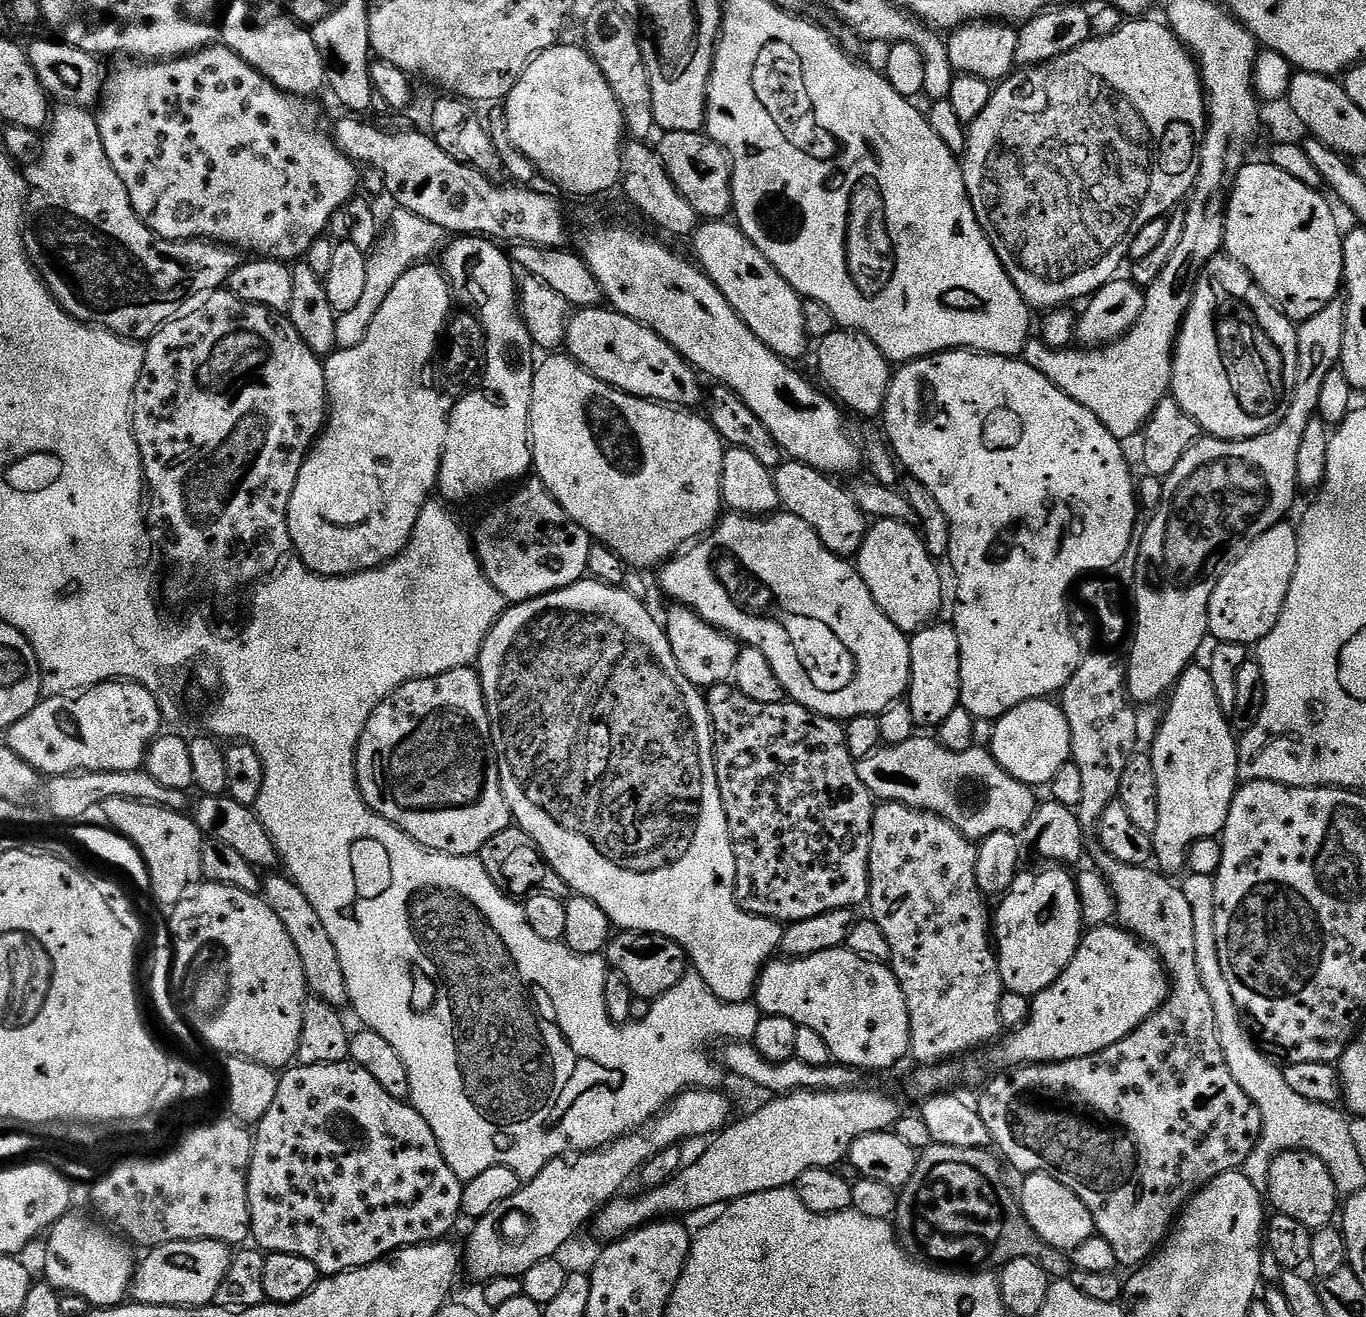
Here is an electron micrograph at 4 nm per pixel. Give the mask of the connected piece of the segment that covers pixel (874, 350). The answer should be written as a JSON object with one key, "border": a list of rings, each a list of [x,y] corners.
{"border":[[[851,330],[832,332],[825,340],[819,341],[817,348],[820,349],[816,352],[816,364],[820,367],[821,378],[824,379],[823,387],[847,411],[849,408],[860,416],[879,417],[883,413],[894,375],[893,365],[884,357],[882,350],[878,350],[878,346],[874,346],[874,342],[866,338],[866,334]]]}

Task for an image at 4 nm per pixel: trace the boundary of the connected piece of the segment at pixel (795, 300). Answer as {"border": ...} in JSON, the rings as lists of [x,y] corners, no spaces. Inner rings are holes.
{"border":[[[724,220],[701,223],[690,243],[696,247],[695,259],[699,267],[716,283],[718,290],[722,290],[726,302],[730,302],[730,306],[746,322],[746,326],[750,326],[753,334],[783,360],[796,362],[810,345],[804,317],[804,300],[792,289],[790,282],[786,282],[786,278],[774,270],[758,246],[750,242],[750,238],[739,226]]]}

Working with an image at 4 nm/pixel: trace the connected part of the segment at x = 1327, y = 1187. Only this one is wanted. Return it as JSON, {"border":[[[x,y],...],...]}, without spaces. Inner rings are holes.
{"border":[[[1303,1150],[1284,1152],[1272,1160],[1270,1166],[1270,1186],[1266,1193],[1269,1205],[1276,1207],[1275,1211],[1286,1218],[1294,1218],[1294,1222],[1302,1222],[1302,1226],[1311,1228],[1326,1228],[1337,1219],[1338,1209],[1342,1204],[1342,1195],[1335,1188],[1330,1170],[1310,1152]]]}

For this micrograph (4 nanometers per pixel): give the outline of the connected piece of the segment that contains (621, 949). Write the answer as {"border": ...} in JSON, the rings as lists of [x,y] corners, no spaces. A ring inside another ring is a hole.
{"border":[[[617,931],[608,941],[606,960],[611,971],[626,978],[626,986],[630,986],[633,997],[651,1002],[666,994],[666,990],[674,990],[674,986],[678,986],[690,971],[688,955],[678,942],[649,932]]]}

